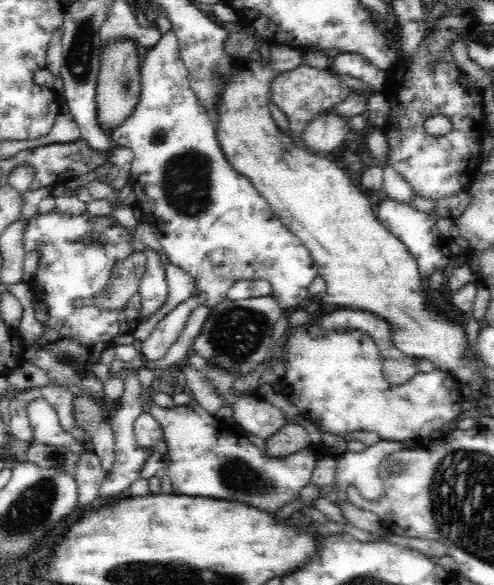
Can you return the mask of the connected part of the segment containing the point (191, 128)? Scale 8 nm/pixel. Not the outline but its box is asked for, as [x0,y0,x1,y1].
[99,31,319,498]

